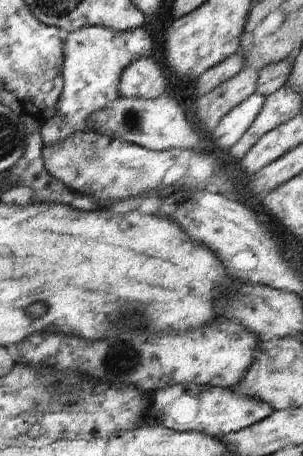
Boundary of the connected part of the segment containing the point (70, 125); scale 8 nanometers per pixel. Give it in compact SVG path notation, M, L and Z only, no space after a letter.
M84 27L63 35L63 39L63 91L56 103L56 115L41 126L44 145L58 143L78 131L90 131L91 114L119 97L118 85L128 64L154 54L152 38L144 27L124 32L108 27Z

